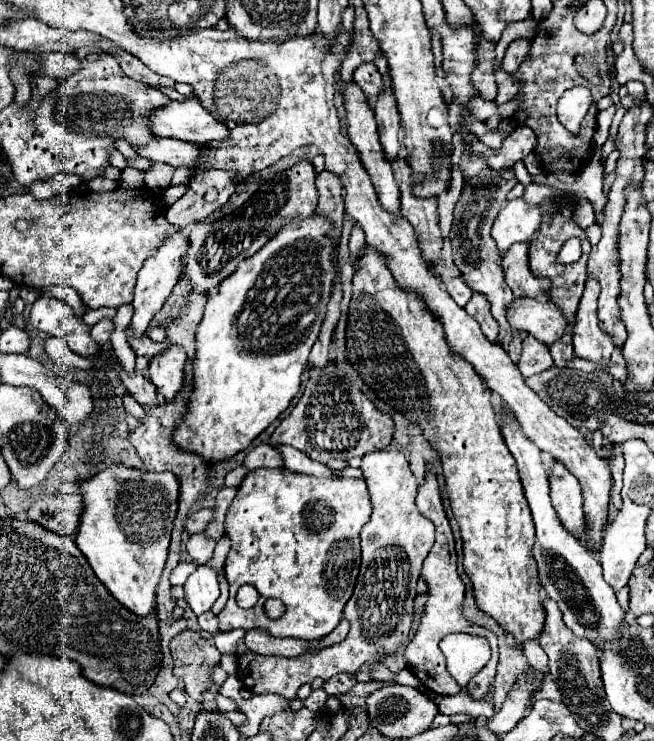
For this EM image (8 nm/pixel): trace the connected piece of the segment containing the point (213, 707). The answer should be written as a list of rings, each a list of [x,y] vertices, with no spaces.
[[[211,685],[205,693],[203,693],[203,701],[201,701],[201,709],[203,711],[213,711],[217,713],[217,701],[215,701],[215,695],[217,695],[217,685]]]

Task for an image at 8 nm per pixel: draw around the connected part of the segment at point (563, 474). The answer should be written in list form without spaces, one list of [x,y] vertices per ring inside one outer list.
[[[555,461],[549,467],[549,487],[561,523],[583,543],[583,495],[577,477],[561,461]]]

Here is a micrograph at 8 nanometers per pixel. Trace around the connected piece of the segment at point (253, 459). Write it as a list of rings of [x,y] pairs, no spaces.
[[[265,443],[257,445],[257,447],[245,457],[245,463],[243,463],[243,467],[247,467],[249,471],[251,471],[251,469],[257,469],[257,467],[281,467],[281,465],[283,465],[281,453],[279,453],[275,447],[265,445]]]

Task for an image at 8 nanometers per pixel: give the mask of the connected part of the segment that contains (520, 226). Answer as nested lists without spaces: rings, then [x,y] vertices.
[[[523,199],[507,201],[507,205],[499,211],[491,237],[497,243],[499,251],[509,249],[513,243],[527,243],[537,233],[541,221],[541,213],[535,205],[527,205]]]

